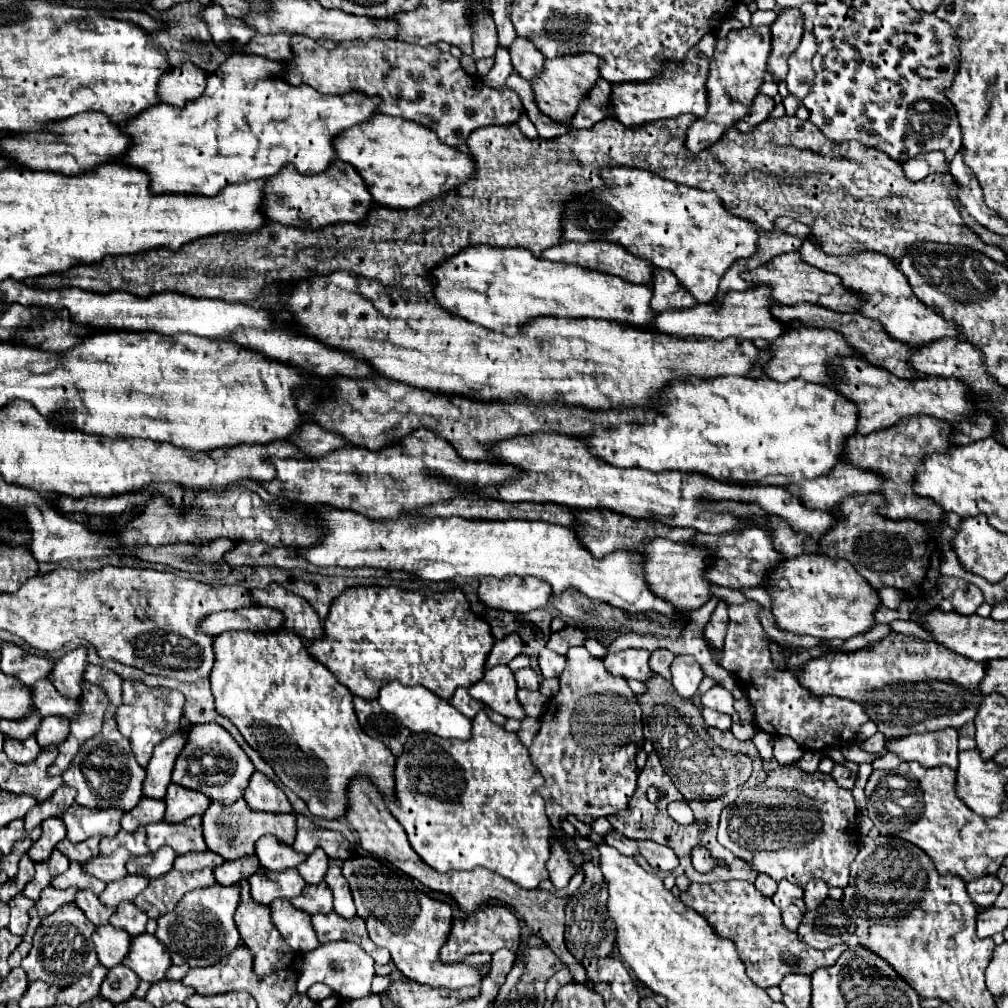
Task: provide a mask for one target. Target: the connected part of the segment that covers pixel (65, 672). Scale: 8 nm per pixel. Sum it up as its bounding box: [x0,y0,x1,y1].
[52,646,88,700]

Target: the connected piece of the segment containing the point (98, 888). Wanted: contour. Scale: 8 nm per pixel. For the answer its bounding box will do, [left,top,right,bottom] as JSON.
[50,862,106,896]

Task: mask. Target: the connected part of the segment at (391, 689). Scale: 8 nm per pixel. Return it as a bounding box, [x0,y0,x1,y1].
[378,680,472,738]

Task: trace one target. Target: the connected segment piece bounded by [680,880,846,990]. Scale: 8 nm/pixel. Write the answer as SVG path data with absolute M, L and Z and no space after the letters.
M730 880L712 884L690 884L690 888L682 892L680 900L688 908L704 914L708 922L714 924L718 932L722 932L722 936L728 936L736 942L740 960L746 966L746 974L764 990L770 986L778 986L786 974L812 974L816 968L832 966L838 960L840 952L846 948L846 944L842 944L830 950L816 950L804 944L796 936L796 932L784 926L780 908L768 896L762 896L750 882Z

